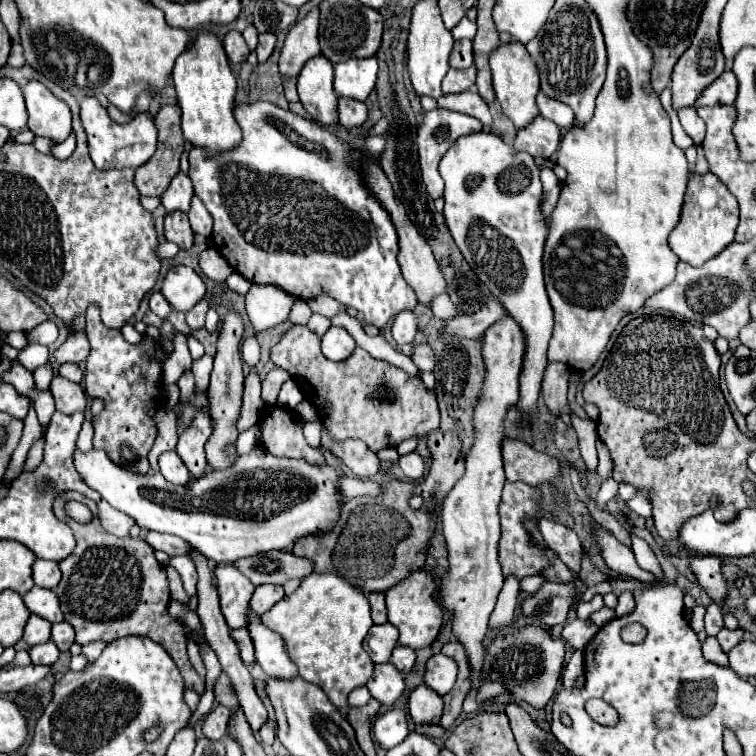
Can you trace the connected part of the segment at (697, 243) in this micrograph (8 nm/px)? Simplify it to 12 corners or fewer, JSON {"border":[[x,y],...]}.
{"border":[[692,173],[668,245],[702,267],[734,241],[738,203]]}

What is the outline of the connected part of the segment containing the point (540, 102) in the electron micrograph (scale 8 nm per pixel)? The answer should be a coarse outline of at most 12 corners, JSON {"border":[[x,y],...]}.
{"border":[[538,93],[540,115],[558,127],[572,127],[572,109]]}

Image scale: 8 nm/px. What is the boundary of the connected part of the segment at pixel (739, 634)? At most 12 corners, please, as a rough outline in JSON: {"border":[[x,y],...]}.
{"border":[[726,627],[716,635],[722,651],[730,651],[744,637],[742,629],[728,631]]}

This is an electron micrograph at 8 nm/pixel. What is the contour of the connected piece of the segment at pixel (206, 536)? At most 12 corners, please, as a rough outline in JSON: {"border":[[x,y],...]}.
{"border":[[260,447],[172,485],[76,449],[140,529],[238,561],[330,531],[338,473]]}

